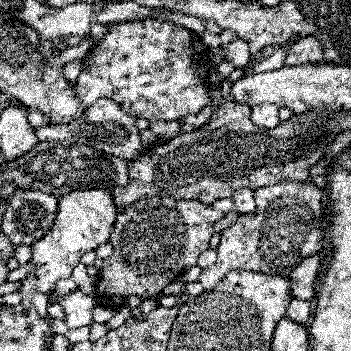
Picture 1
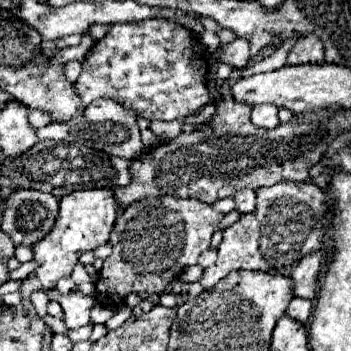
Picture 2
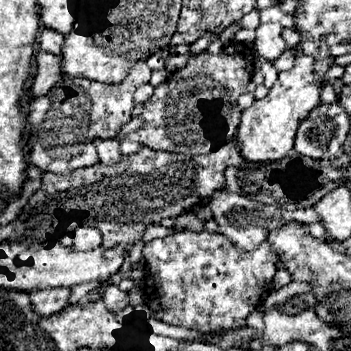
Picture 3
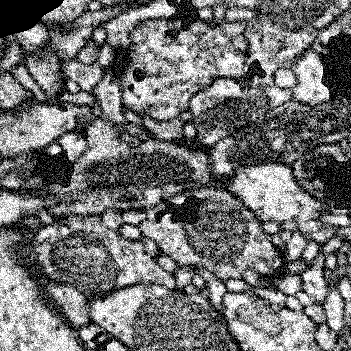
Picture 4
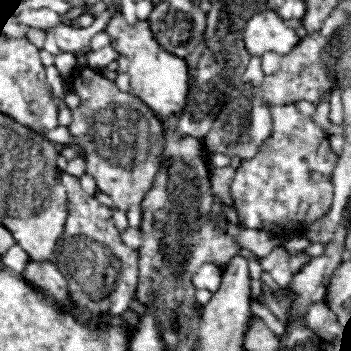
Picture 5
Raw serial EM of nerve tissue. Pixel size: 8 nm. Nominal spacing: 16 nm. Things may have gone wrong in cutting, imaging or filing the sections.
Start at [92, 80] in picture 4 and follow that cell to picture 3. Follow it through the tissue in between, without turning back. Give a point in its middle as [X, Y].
[115, 300]

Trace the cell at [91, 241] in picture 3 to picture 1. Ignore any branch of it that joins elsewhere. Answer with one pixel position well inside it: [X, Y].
[266, 116]

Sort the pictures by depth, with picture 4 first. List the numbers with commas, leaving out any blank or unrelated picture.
4, 5, 2, 1, 3

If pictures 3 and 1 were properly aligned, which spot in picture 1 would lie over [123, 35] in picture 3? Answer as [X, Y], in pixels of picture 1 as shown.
[226, 317]

